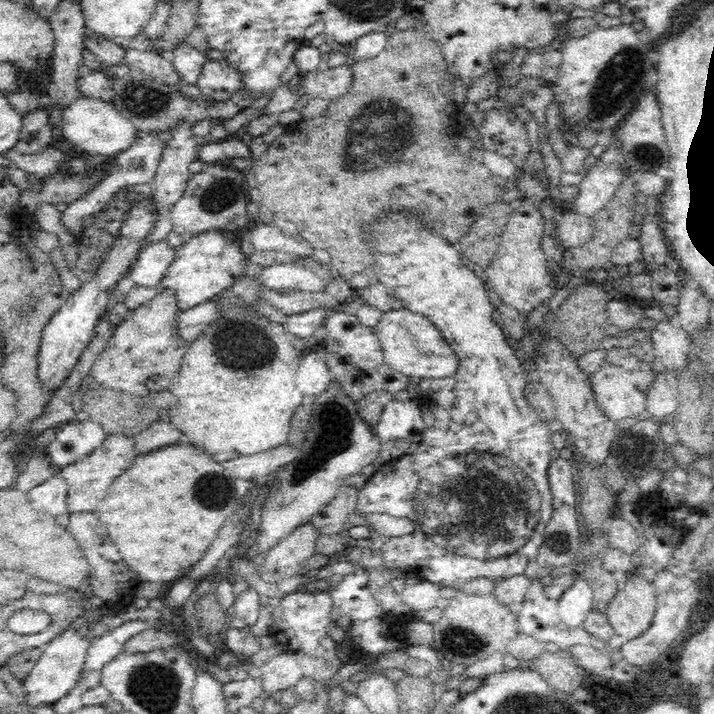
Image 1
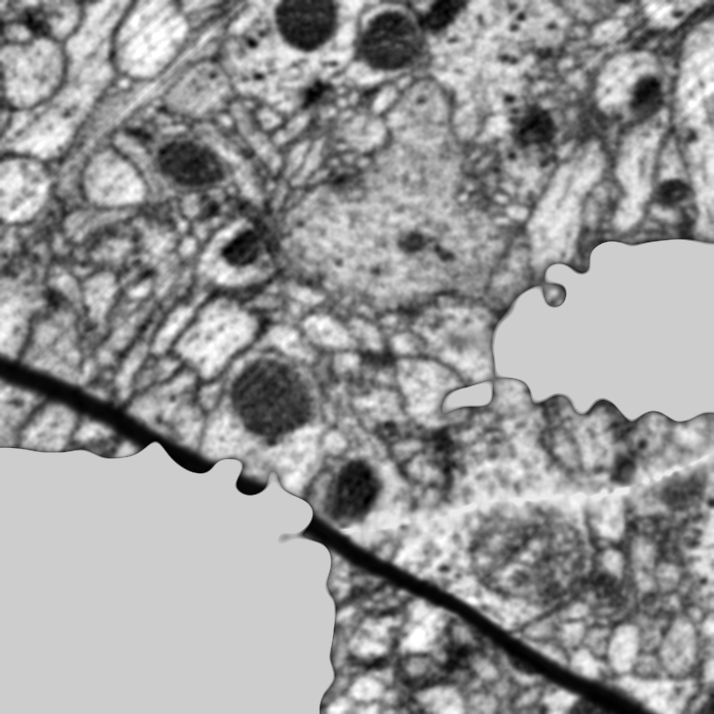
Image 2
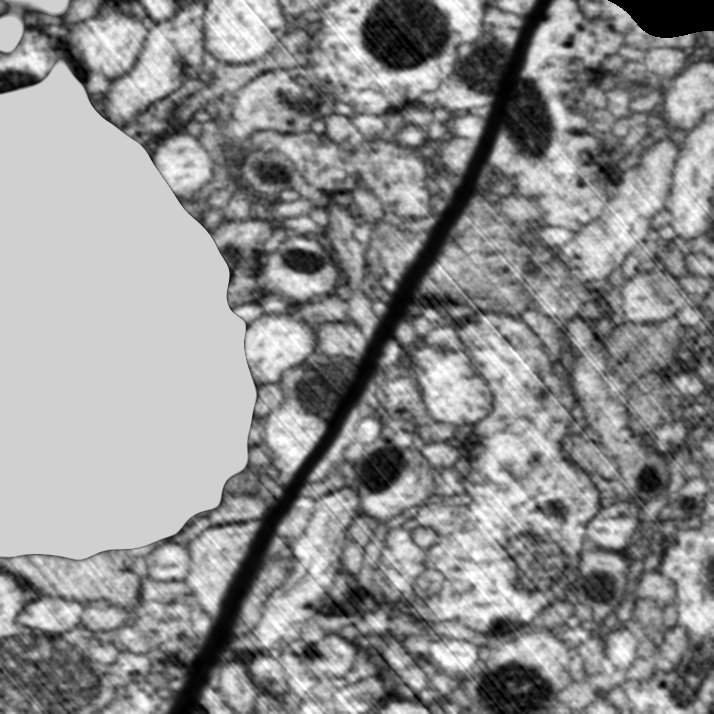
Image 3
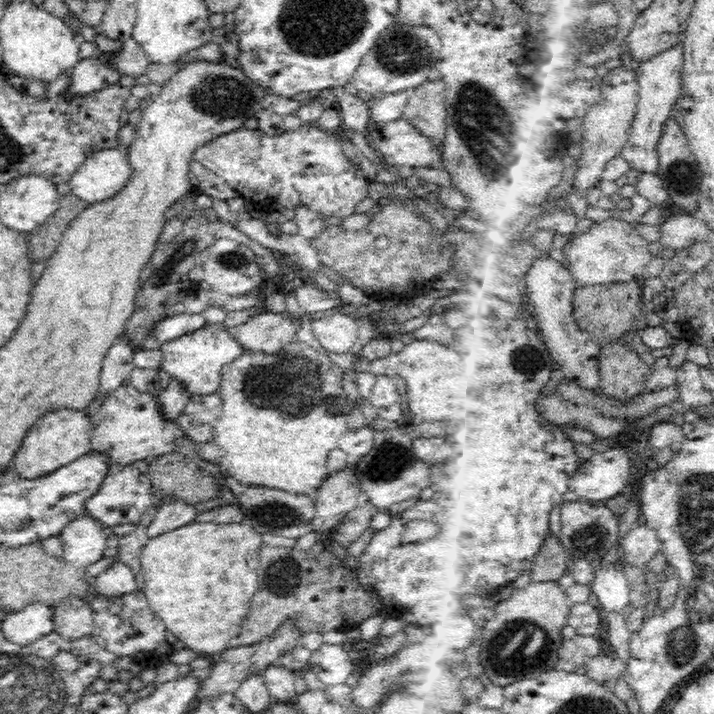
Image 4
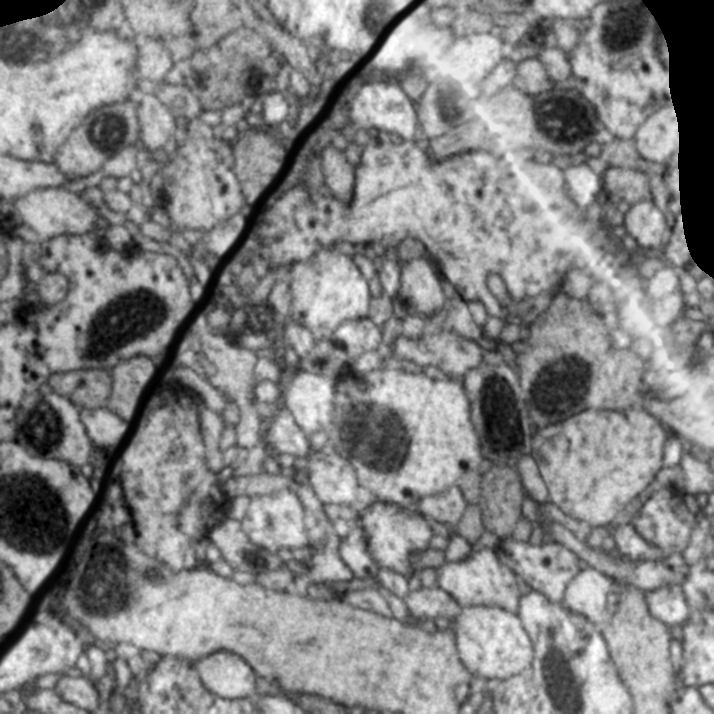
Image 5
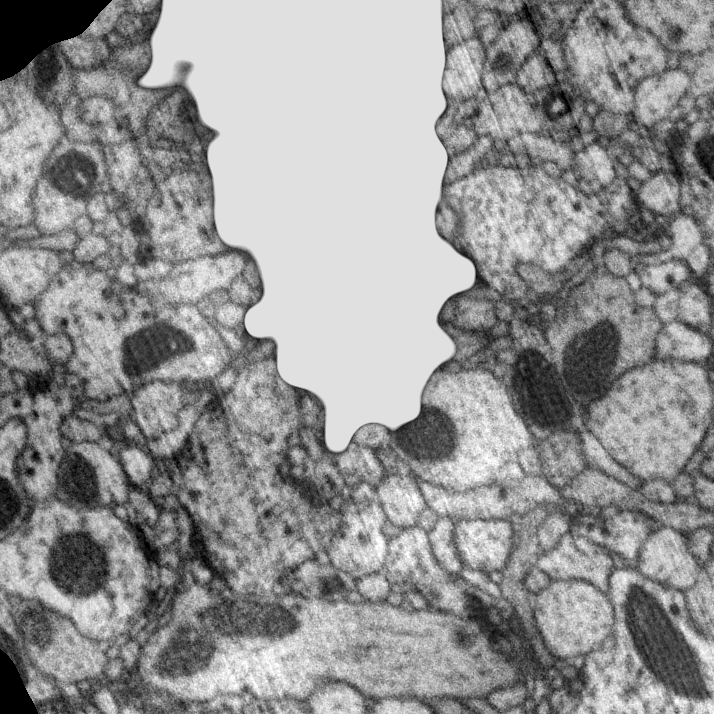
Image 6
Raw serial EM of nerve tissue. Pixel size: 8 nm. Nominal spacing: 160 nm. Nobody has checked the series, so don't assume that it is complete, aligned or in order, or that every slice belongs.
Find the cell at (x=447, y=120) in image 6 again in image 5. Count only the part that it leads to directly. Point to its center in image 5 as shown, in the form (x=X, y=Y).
(x=445, y=104)

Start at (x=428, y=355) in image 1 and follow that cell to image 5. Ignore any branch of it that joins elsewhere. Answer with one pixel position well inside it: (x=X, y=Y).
(x=328, y=288)

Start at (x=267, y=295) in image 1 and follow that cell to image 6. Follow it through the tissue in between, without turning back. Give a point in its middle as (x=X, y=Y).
(x=400, y=497)

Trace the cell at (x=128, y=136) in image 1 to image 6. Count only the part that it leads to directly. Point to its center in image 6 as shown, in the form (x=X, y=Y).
(x=334, y=703)

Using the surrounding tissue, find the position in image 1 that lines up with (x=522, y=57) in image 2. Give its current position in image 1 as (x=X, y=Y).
(x=498, y=17)

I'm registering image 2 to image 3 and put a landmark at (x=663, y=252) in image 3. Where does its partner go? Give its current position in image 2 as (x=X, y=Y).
(x=609, y=221)

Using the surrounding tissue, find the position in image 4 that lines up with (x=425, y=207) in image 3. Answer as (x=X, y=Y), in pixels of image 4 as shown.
(x=347, y=191)

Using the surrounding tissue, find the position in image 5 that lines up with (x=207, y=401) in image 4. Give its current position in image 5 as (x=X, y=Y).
(x=416, y=505)

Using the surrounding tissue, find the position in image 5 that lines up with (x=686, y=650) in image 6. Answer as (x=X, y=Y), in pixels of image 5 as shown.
(x=592, y=700)

